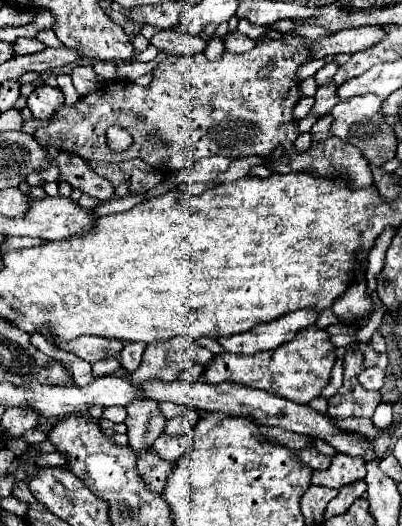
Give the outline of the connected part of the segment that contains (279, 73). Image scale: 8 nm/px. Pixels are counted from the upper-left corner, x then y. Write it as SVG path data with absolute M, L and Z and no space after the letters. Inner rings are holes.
M286 33L286 43L284 41L266 41L256 45L252 51L242 53L242 55L232 55L224 53L222 57L210 61L206 59L204 53L190 55L190 57L166 57L162 59L154 73L154 79L148 87L140 87L134 83L126 81L108 81L102 89L82 97L76 105L66 107L60 105L60 109L52 115L52 121L48 127L38 129L34 135L42 143L50 143L54 147L64 147L64 151L76 153L86 161L108 161L108 163L120 163L128 159L142 159L150 167L156 167L164 173L176 173L182 169L188 169L194 161L208 157L208 155L224 155L228 159L238 159L238 157L250 157L258 155L262 157L262 165L272 169L274 173L290 173L290 171L310 171L312 175L336 175L338 171L346 171L352 179L352 185L358 189L372 187L372 173L368 167L368 161L360 155L356 147L350 143L344 143L342 139L330 137L324 143L312 143L312 147L304 153L296 151L296 137L300 135L298 131L298 119L294 117L294 107L302 99L300 93L300 83L302 79L296 77L298 67L306 65L312 61L310 53L310 43L306 45L304 37L296 33ZM274 63L274 69L270 71L268 77L260 79L258 71L266 65ZM118 125L134 137L134 145L124 151L124 153L110 153L106 147L106 131L108 127ZM276 147L284 149L284 157L272 159L272 153Z

